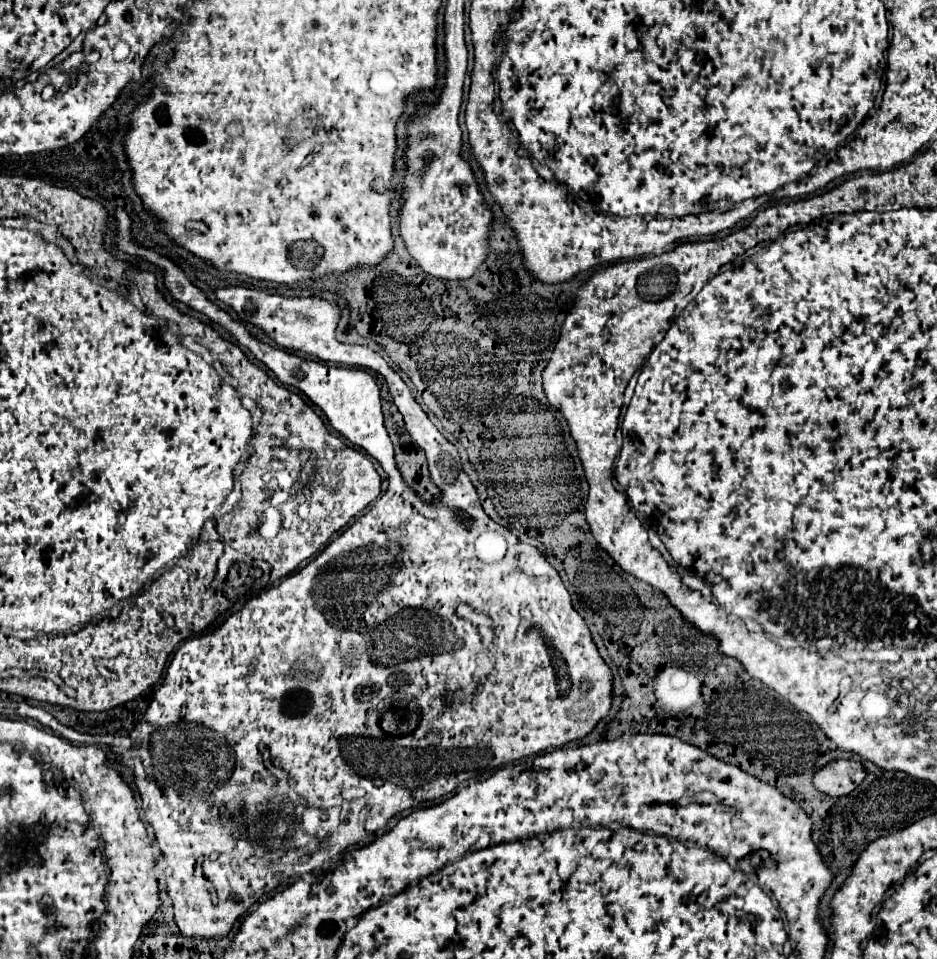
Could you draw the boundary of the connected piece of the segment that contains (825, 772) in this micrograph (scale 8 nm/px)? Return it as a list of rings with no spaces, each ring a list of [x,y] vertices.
[[[834,760],[814,774],[814,788],[828,796],[846,796],[866,776],[866,770],[856,760]]]

